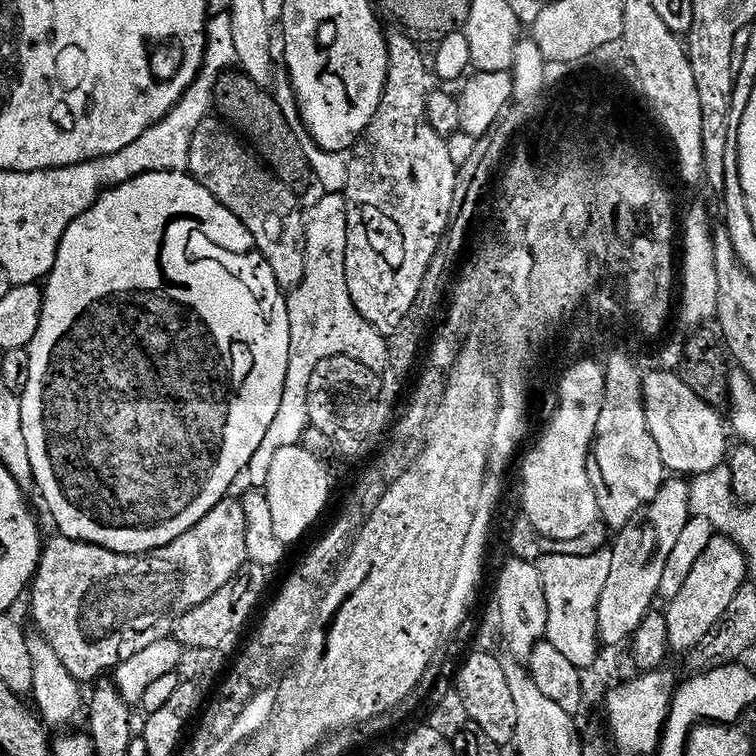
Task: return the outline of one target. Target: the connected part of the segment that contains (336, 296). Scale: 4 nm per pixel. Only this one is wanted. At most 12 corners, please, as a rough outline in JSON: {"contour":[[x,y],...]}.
{"contour":[[348,200],[306,208],[306,274],[287,297],[282,406],[246,472],[309,431],[310,378],[331,356],[388,369],[388,341],[346,282]]}

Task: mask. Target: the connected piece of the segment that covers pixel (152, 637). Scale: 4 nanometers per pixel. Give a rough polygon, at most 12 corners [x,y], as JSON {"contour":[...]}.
{"contour":[[221,500],[139,556],[59,534],[32,616],[72,677],[169,639],[249,563]]}

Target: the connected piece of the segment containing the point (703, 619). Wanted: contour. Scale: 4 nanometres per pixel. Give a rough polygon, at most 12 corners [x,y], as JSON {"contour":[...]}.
{"contour":[[713,535],[667,605],[671,651],[699,648],[748,579],[748,559]]}

